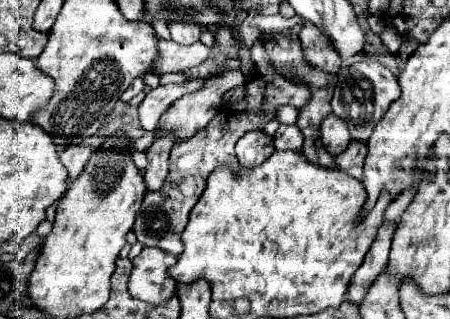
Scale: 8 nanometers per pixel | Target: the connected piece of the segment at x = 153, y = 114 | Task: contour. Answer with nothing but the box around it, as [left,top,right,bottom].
[139,77,205,131]

